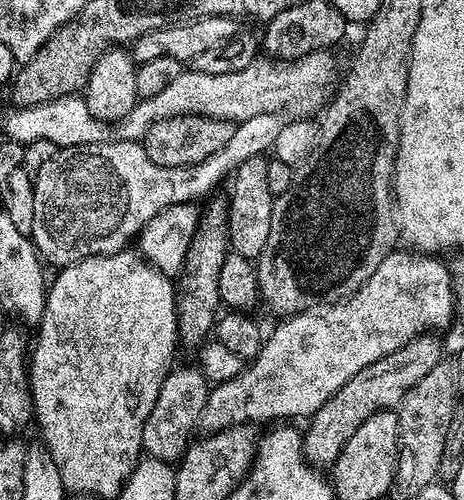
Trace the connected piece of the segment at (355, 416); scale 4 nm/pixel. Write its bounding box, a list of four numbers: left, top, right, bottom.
[302,333,443,469]

